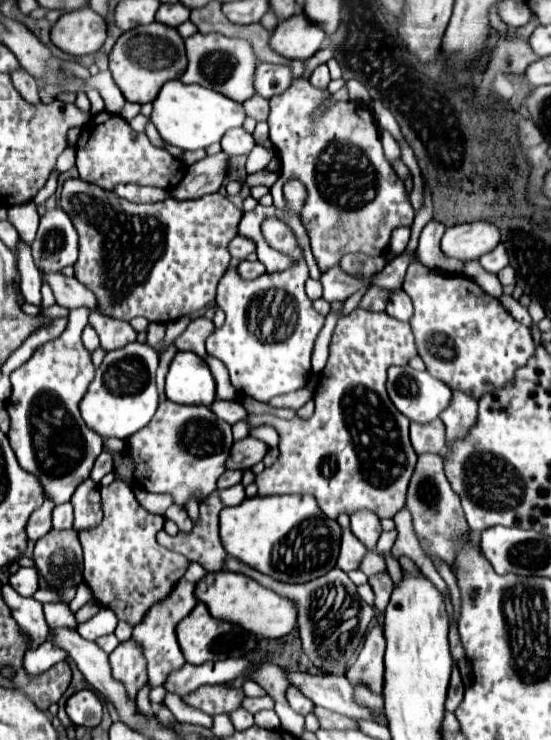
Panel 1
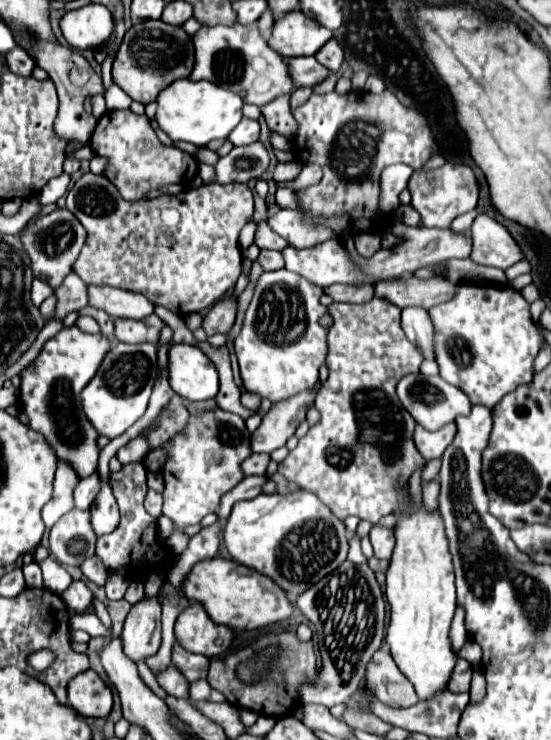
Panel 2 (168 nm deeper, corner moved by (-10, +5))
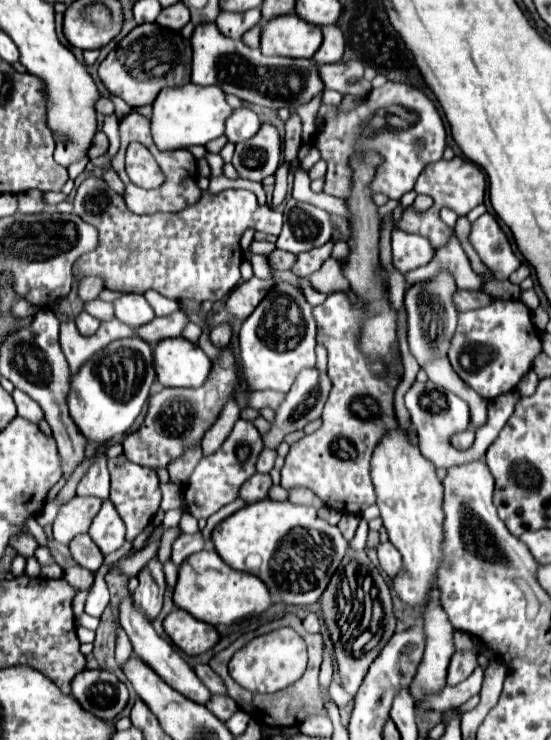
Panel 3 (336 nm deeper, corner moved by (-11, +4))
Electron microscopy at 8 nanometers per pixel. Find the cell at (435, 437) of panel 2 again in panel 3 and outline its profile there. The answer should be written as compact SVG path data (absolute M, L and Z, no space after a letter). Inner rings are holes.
M472 428L452 436L452 446L458 448L458 450L468 450L472 446L472 442L474 442L474 430Z

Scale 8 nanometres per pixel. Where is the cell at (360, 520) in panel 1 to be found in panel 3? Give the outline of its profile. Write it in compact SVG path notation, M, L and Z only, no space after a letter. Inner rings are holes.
M380 542L378 544L378 560L380 560L380 568L392 578L398 574L398 570L402 568L402 556L398 552L398 548L392 542Z

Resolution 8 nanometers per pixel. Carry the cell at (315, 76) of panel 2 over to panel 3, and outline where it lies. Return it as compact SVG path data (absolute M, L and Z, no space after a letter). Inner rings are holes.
M340 62L340 64L322 64L318 66L320 80L324 88L336 90L352 96L366 96L370 92L370 82L364 78L364 66L360 62Z

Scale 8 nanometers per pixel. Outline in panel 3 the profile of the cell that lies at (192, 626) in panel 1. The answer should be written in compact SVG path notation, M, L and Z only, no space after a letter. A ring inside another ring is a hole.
M174 610L164 620L164 630L172 642L190 656L198 656L214 648L220 640L220 634L214 626L196 620L186 610Z

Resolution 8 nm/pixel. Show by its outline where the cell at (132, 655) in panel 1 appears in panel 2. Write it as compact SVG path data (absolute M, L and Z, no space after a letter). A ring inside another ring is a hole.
M143 597L135 603L123 625L123 651L133 661L147 659L161 645L161 605L157 597Z

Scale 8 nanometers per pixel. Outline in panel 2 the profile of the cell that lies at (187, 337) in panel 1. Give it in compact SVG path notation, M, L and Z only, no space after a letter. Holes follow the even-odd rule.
M227 295L225 299L217 301L213 309L205 315L203 329L207 331L207 335L227 333L235 323L235 315L237 315L237 297Z

